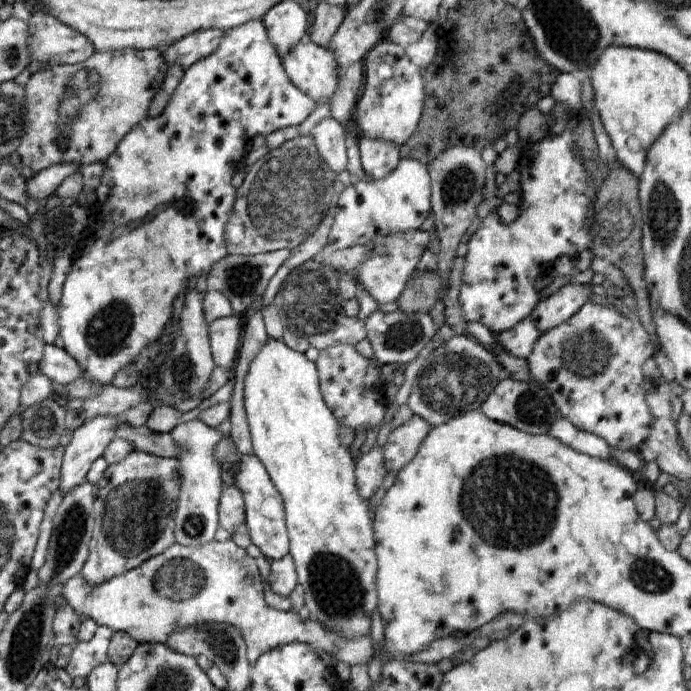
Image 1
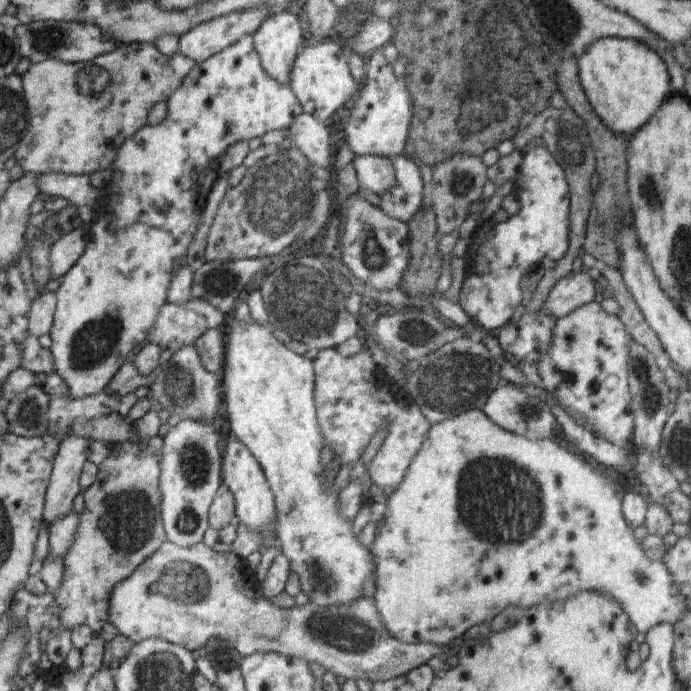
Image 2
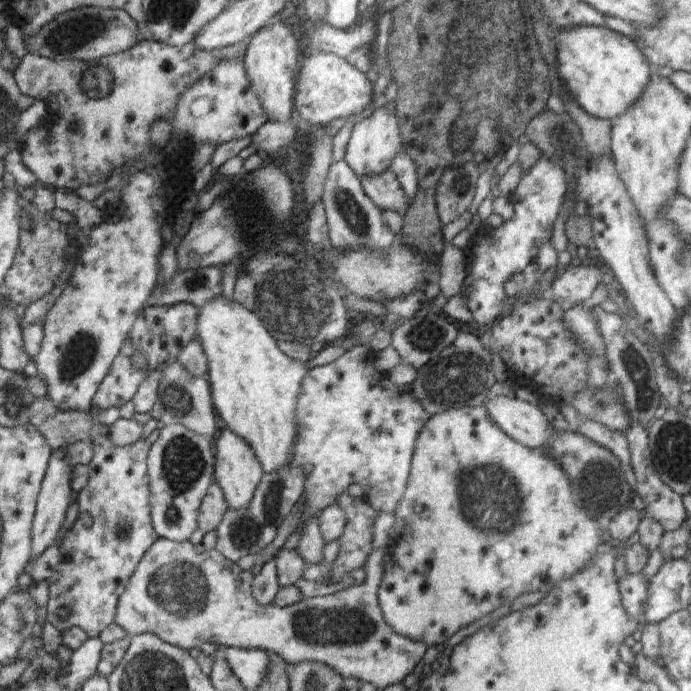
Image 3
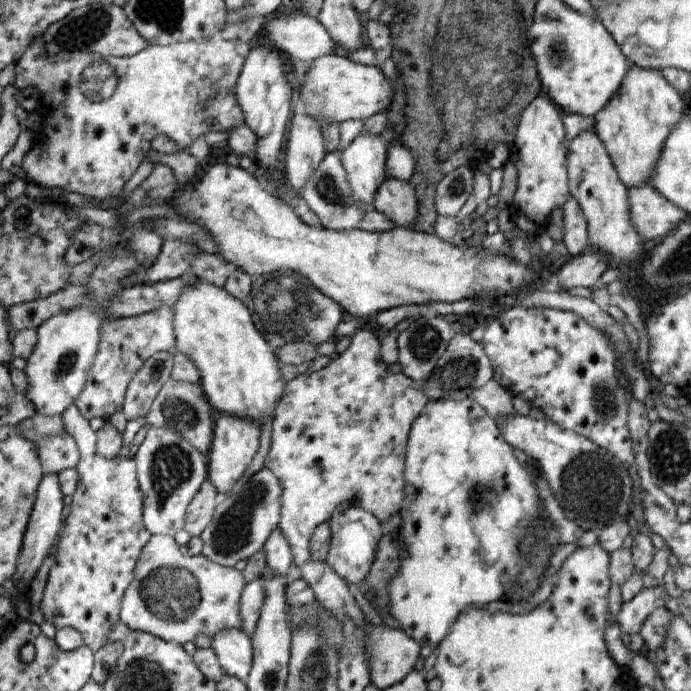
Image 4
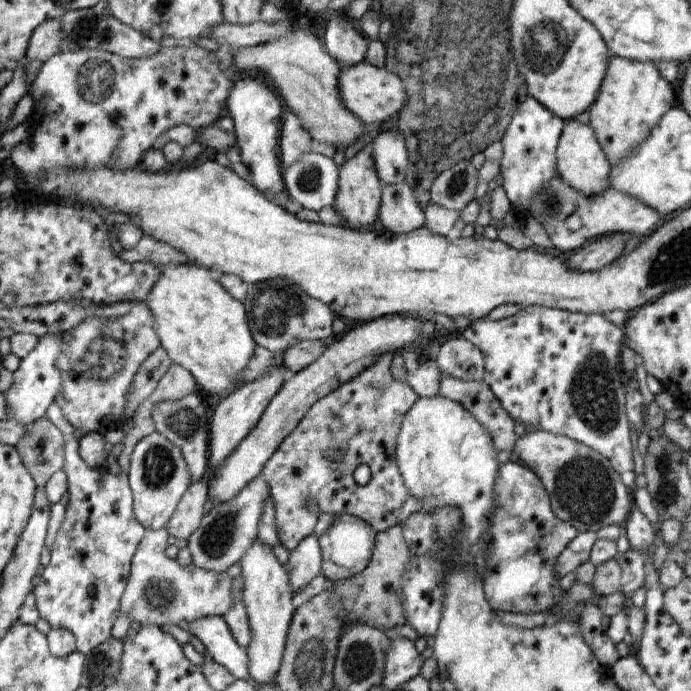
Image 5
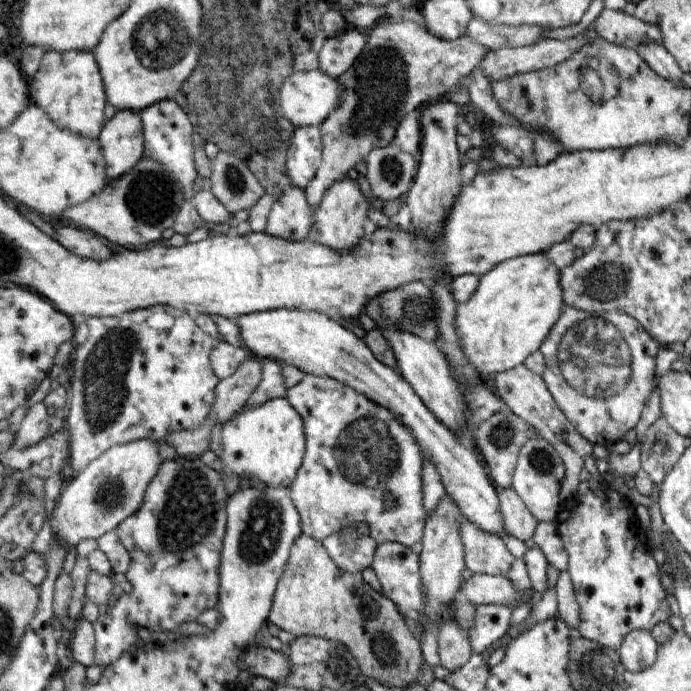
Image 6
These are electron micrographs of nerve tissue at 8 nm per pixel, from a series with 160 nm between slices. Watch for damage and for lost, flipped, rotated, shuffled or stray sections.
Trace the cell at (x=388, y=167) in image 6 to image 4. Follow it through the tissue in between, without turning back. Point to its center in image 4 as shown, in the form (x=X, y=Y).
(x=327, y=193)

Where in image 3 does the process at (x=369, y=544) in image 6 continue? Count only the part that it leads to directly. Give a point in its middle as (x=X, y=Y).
(x=356, y=545)

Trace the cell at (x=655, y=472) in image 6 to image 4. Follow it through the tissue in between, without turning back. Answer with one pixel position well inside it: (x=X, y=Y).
(x=60, y=453)

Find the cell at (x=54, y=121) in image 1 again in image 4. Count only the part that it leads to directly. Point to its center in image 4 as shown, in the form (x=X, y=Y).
(x=107, y=110)

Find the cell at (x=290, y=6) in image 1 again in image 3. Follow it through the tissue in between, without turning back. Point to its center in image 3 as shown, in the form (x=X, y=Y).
(x=271, y=59)

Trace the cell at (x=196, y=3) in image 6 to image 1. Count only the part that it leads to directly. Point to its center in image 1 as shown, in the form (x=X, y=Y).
(x=639, y=93)

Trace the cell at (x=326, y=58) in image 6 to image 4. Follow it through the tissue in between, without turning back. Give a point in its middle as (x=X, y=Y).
(x=338, y=17)

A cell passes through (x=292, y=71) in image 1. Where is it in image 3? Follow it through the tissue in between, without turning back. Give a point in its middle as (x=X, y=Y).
(x=331, y=88)

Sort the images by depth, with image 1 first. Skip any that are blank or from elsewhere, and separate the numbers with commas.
1, 2, 3, 4, 5, 6

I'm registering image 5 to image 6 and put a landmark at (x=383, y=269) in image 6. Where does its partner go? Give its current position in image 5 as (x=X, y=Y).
(x=307, y=269)

